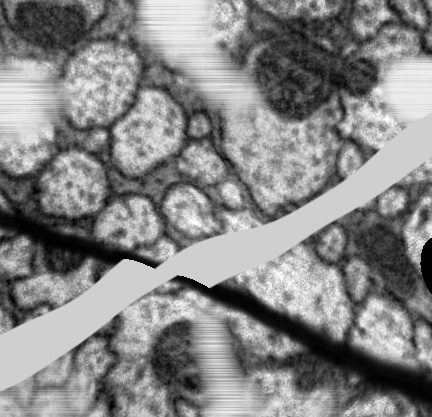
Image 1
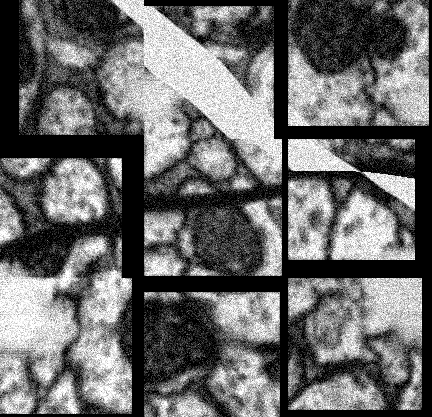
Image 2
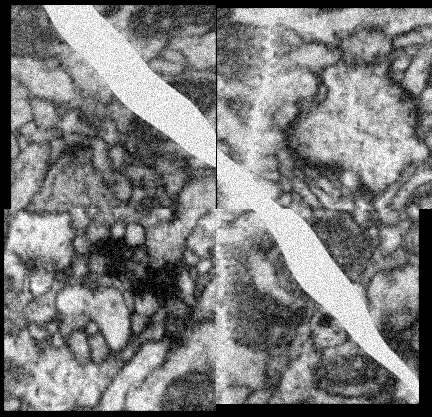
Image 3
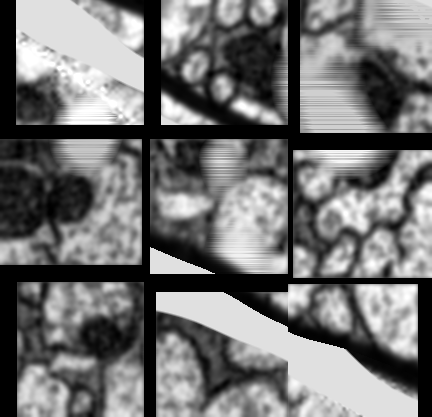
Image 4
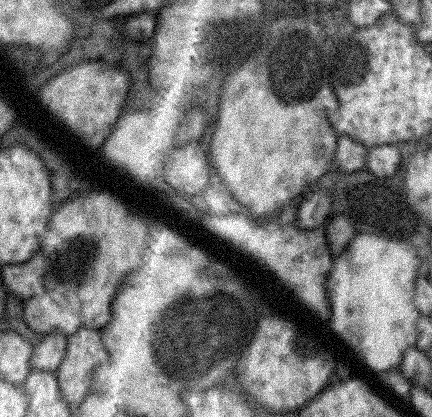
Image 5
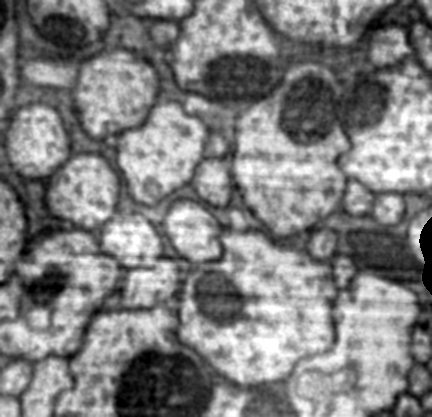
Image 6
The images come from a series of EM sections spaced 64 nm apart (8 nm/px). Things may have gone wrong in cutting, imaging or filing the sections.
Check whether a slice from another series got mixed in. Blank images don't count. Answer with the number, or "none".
3

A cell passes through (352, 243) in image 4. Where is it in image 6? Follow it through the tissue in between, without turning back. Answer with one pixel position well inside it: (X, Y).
(13, 380)

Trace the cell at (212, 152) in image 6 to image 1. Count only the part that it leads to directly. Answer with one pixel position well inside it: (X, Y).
(200, 126)

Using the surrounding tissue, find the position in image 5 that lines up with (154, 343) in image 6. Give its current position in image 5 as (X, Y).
(188, 289)

